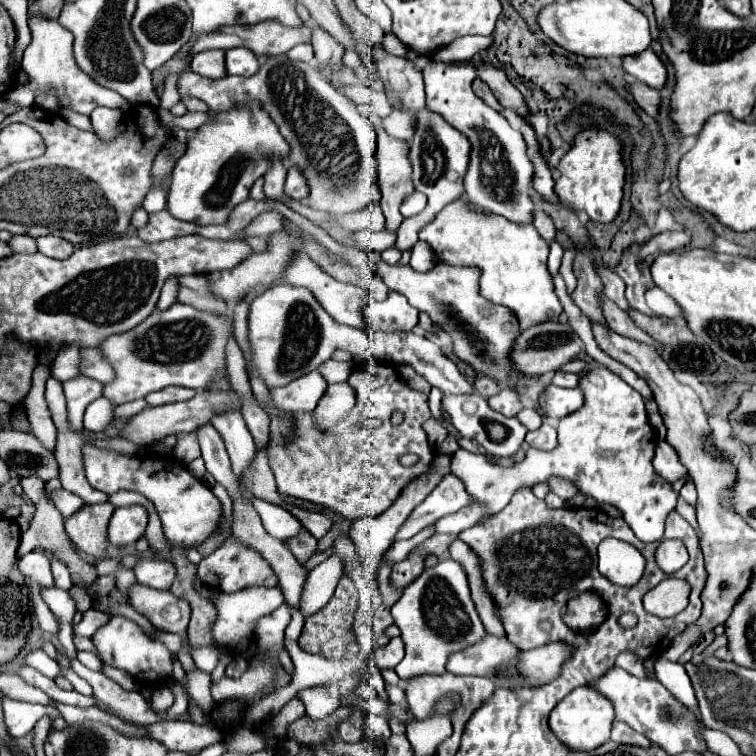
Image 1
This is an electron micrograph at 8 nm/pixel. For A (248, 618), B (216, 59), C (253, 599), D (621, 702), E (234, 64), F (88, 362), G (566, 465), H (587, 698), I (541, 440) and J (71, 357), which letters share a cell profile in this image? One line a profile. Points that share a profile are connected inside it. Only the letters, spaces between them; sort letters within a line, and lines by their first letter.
A C
B
D
E
F
G
H
I
J

